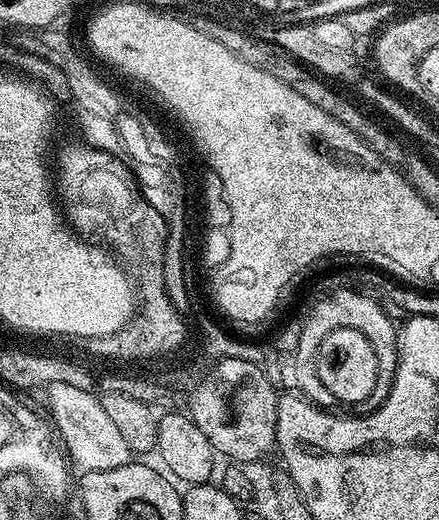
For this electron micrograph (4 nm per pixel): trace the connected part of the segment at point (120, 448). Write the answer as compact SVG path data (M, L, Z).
M53 384L45 393L47 404L51 407L50 423L72 465L80 464L80 469L96 472L113 470L117 466L132 463L131 447L125 443L125 438L121 438L117 426L109 419L109 414L105 414L103 401L94 391L78 389L77 386Z

